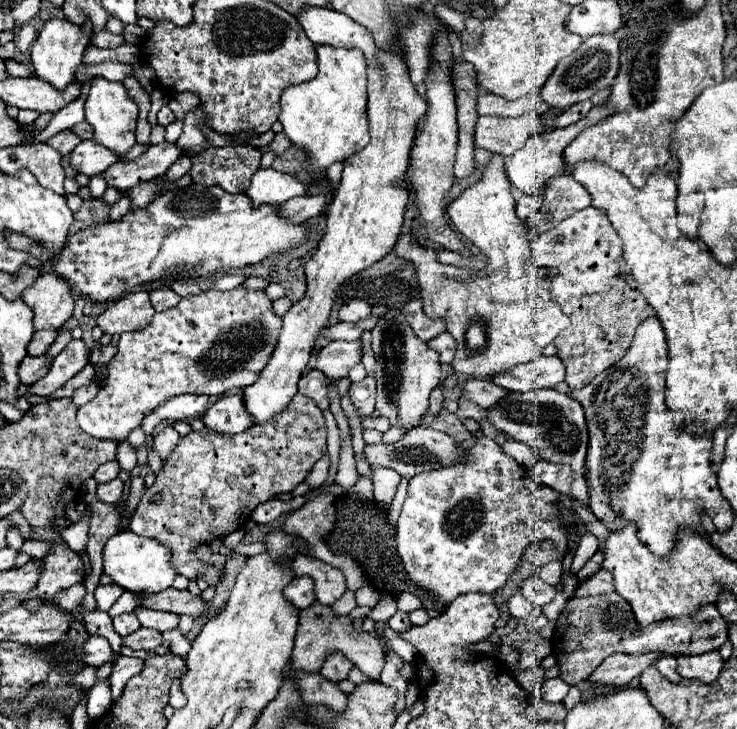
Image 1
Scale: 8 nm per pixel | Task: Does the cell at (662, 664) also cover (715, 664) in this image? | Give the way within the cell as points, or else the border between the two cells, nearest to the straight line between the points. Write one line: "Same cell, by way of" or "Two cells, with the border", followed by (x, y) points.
Two cells, with the border (677, 659), (678, 672), (686, 680)

